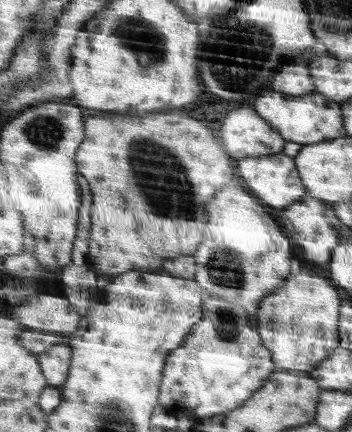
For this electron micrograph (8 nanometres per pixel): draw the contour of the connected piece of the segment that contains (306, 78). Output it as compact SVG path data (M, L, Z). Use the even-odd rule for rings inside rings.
M296 62L286 66L274 80L274 90L286 92L292 96L300 94L312 94L317 86L314 82L315 75L310 72L308 62Z

